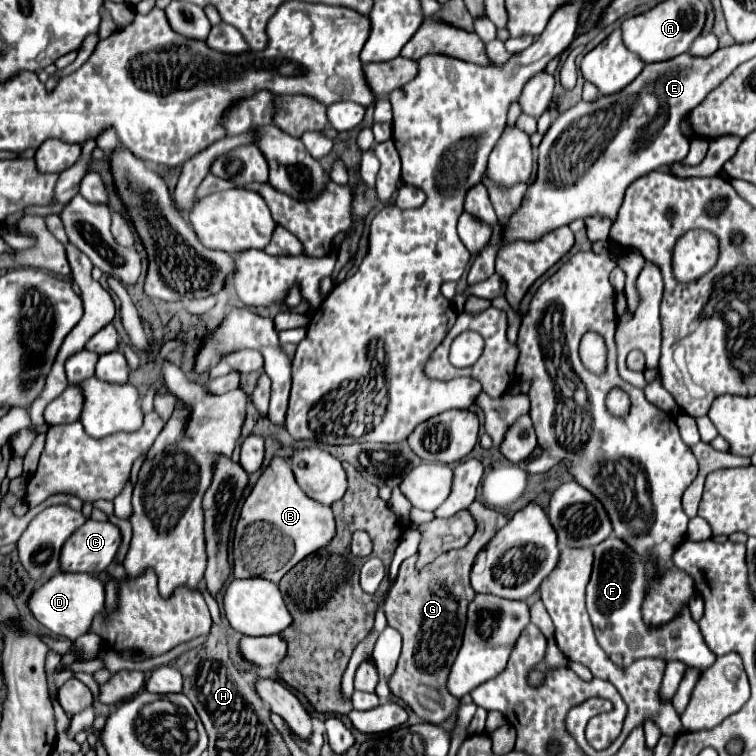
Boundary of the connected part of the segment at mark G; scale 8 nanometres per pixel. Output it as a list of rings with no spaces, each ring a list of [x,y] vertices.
[[[478,500],[472,502],[468,510],[478,524],[476,534],[472,536],[468,546],[438,556],[438,560],[428,564],[428,568],[424,568],[422,572],[416,570],[417,554],[406,558],[400,564],[392,592],[384,602],[388,626],[396,628],[404,640],[398,668],[390,680],[390,690],[394,696],[402,698],[420,718],[432,724],[442,724],[460,706],[460,700],[448,692],[446,680],[460,650],[462,632],[466,624],[466,606],[474,596],[474,590],[470,586],[470,570],[478,552],[508,522],[504,514],[484,506]]]

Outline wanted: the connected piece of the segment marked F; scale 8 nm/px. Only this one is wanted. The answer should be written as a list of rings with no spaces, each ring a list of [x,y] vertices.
[[[610,536],[604,544],[594,548],[594,570],[590,584],[586,588],[586,608],[594,624],[596,640],[608,658],[626,668],[638,658],[660,656],[664,660],[682,660],[686,666],[696,670],[706,670],[716,662],[716,656],[704,644],[698,624],[692,620],[688,608],[684,606],[676,618],[666,624],[650,626],[642,618],[642,604],[648,592],[648,584],[658,580],[658,562],[648,556],[644,558],[632,550],[624,540]]]

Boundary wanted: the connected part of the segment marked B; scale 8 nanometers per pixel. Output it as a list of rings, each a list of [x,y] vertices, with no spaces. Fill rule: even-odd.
[[[274,458],[244,500],[234,538],[234,576],[266,578],[280,582],[282,576],[306,556],[318,552],[336,536],[334,514],[328,506],[308,498],[284,458]]]

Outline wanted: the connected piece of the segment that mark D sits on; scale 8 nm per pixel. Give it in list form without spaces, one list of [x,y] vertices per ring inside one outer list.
[[[58,572],[52,580],[42,584],[30,598],[30,610],[40,624],[44,624],[54,636],[76,640],[90,632],[94,618],[104,610],[106,588],[96,574],[72,574]]]

